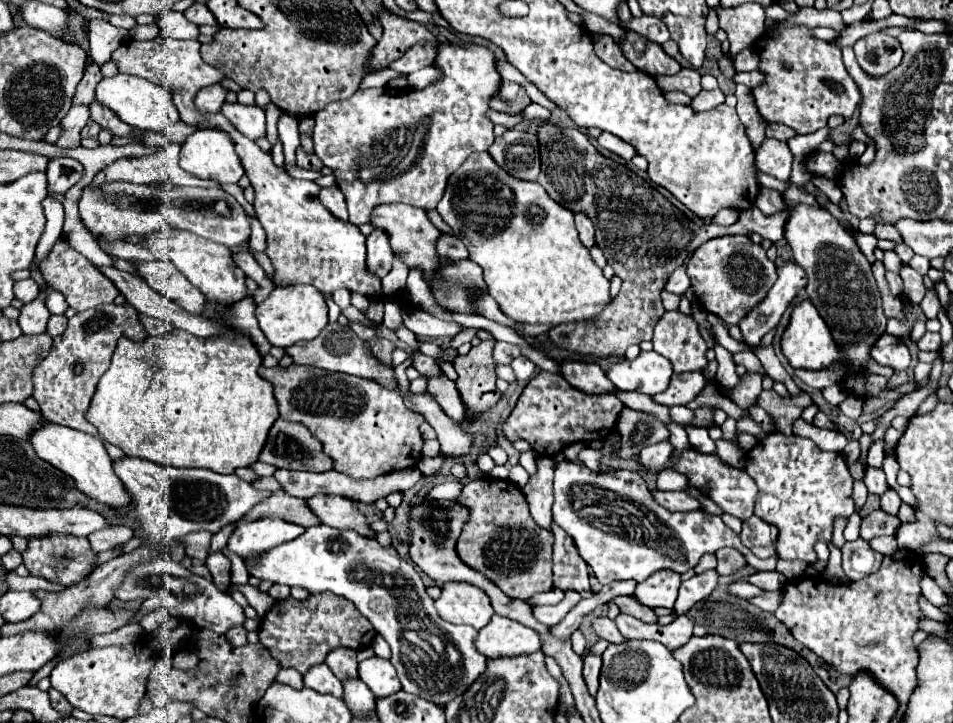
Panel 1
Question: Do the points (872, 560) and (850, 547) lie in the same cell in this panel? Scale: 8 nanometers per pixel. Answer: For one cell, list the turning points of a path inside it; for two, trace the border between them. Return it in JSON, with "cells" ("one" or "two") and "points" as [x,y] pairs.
{"cells":"one","points":[[870,559]]}

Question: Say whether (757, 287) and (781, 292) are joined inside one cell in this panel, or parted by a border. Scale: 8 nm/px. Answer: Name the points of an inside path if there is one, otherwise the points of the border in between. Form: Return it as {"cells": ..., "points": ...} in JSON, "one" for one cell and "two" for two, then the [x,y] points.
{"cells":"two","points":[[739,325],[743,318],[746,318],[747,314],[750,314],[751,310],[754,310],[767,297],[769,290],[777,281],[778,268]]}

